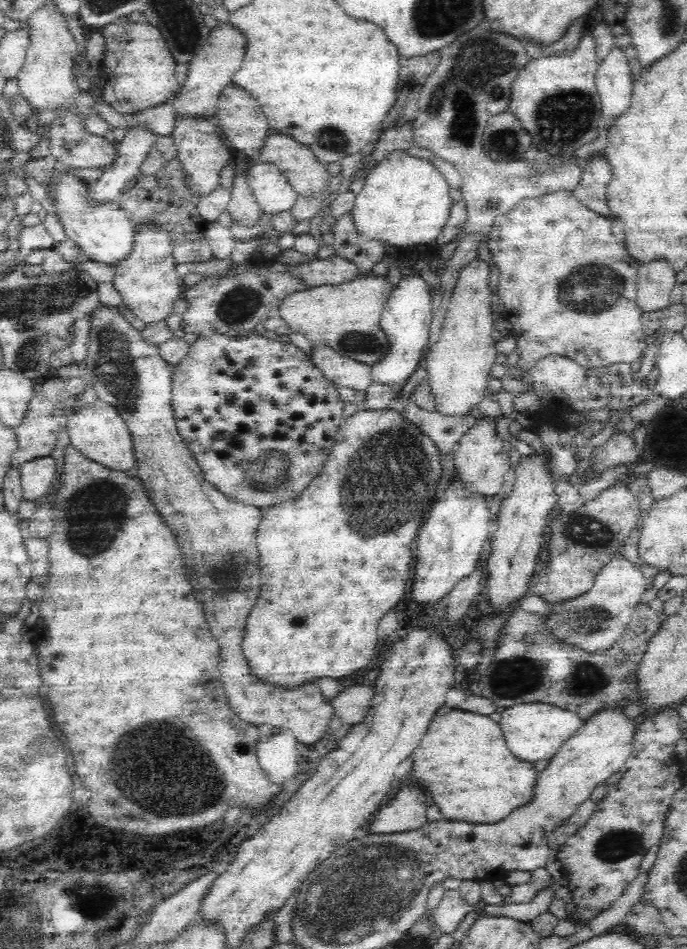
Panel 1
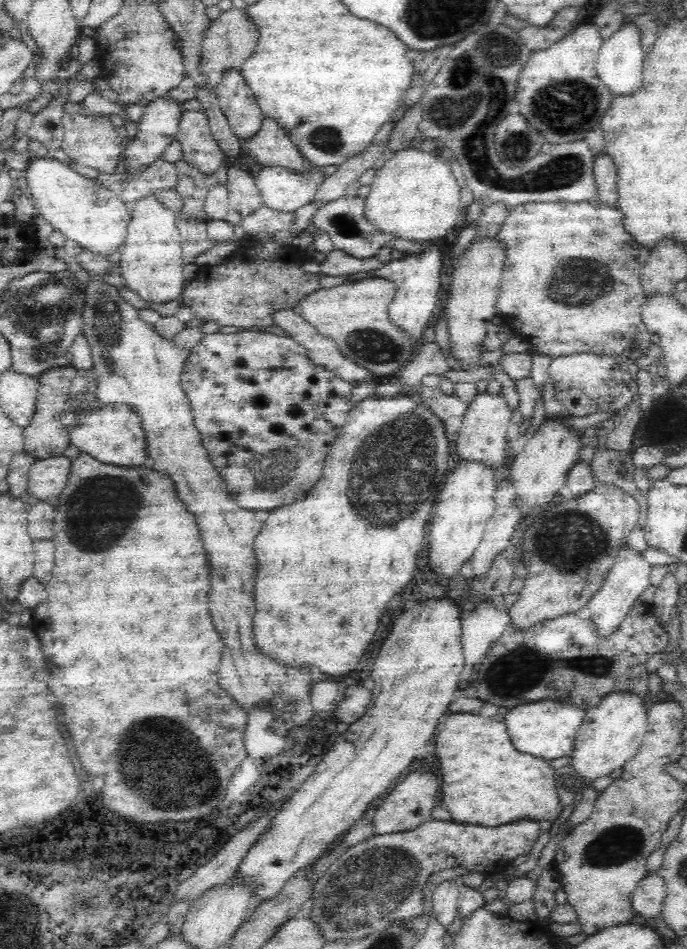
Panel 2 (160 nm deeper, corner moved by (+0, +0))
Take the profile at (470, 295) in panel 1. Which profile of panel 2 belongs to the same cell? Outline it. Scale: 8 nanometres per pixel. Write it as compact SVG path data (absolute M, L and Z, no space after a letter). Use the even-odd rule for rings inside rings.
M496 238L485 239L470 244L458 262L455 264L450 282L450 296L444 311L447 314L448 356L458 364L458 370L470 372L480 364L480 356L484 352L484 338L488 332L488 325L497 313L497 298L500 290L500 281L503 275L505 254L502 245Z

